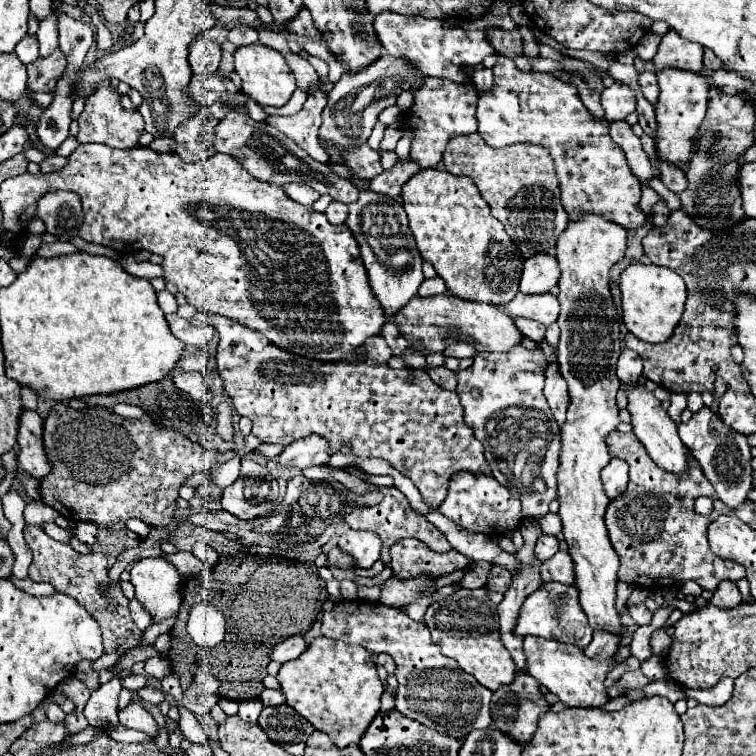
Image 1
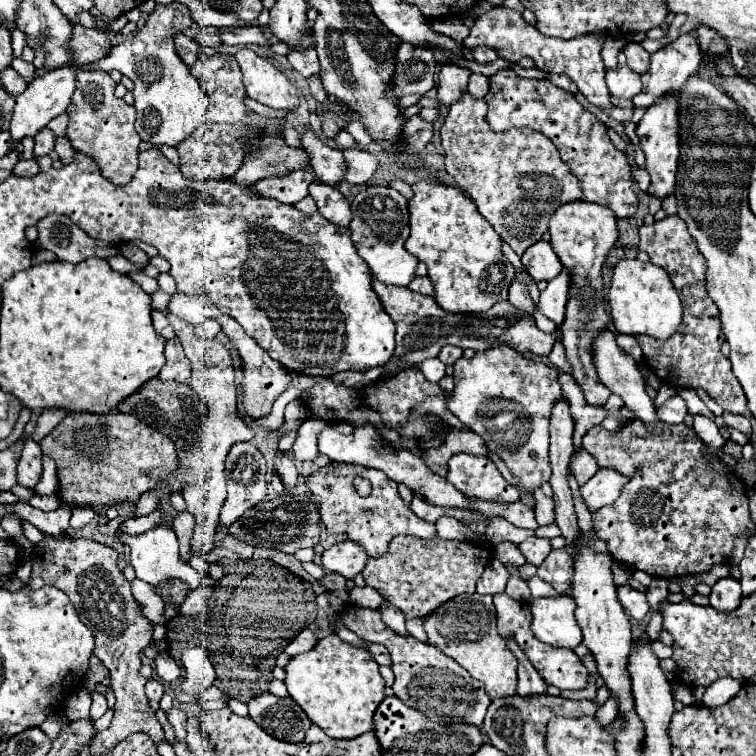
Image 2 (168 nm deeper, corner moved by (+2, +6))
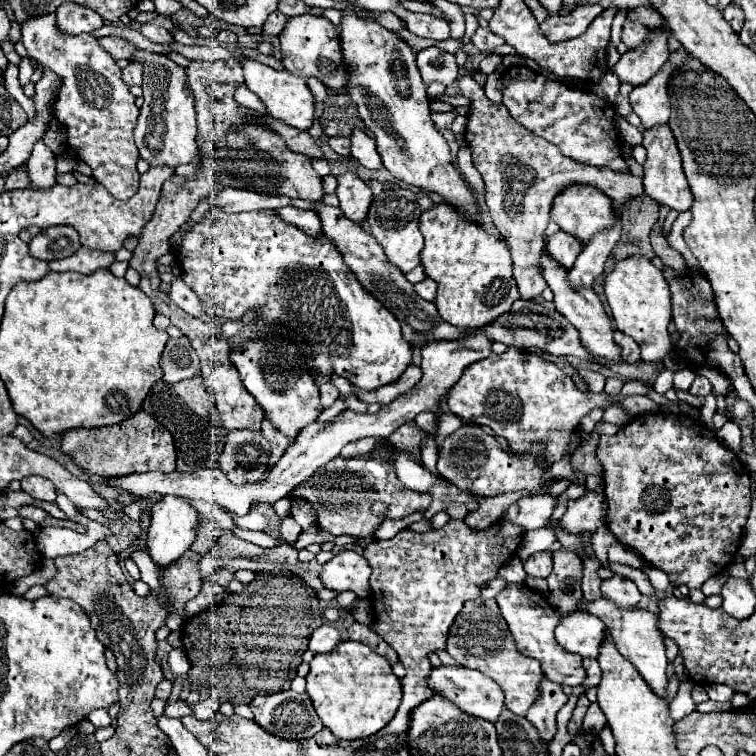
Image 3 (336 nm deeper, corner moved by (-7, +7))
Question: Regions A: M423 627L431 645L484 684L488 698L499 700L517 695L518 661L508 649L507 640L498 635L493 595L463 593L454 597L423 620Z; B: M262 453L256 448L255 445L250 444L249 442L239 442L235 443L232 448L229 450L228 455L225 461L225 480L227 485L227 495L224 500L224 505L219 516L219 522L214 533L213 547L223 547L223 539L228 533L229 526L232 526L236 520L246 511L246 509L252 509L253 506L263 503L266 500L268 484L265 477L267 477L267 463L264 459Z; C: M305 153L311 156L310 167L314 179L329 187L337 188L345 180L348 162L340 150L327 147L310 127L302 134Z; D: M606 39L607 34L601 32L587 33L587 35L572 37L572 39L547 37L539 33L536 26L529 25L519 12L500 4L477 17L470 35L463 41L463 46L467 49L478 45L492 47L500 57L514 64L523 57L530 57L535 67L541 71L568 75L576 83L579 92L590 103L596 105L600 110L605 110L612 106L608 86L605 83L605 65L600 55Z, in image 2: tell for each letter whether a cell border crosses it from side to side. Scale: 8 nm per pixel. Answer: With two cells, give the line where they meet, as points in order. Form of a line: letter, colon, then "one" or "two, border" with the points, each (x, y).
A: one
B: one
C: one
D: one

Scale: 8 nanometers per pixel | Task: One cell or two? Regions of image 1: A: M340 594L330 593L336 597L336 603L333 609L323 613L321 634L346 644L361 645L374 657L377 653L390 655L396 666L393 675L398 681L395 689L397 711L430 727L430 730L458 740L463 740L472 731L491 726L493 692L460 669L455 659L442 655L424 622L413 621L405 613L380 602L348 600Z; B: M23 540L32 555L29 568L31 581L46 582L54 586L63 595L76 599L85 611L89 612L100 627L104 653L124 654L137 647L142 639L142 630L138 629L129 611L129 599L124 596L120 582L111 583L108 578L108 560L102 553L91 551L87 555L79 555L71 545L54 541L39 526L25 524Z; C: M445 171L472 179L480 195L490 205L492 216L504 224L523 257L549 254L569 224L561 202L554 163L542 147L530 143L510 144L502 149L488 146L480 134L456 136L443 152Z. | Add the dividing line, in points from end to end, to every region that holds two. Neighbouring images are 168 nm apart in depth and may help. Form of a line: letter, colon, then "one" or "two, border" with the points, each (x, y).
A: one
B: one
C: one

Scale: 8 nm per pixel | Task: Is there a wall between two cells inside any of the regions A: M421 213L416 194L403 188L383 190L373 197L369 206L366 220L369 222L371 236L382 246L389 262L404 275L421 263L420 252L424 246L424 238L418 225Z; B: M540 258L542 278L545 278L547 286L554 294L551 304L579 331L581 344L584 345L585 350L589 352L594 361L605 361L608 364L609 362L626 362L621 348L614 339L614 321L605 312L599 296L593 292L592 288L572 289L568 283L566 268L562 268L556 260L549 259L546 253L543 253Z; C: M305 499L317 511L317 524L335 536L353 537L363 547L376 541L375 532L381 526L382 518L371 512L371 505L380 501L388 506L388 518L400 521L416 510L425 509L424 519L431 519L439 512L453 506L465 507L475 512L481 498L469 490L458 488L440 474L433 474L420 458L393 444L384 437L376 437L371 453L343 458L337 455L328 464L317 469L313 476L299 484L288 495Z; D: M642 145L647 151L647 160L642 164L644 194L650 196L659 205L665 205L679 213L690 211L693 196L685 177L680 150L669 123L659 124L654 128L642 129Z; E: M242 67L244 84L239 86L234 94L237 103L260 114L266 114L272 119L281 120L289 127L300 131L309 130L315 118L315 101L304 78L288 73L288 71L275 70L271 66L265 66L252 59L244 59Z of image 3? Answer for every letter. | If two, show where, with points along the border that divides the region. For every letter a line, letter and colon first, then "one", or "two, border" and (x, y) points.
A: one
B: one
C: two, border (371, 453), (381, 456), (405, 486), (428, 497), (430, 501), (426, 509)
D: one
E: two, border (245, 83), (245, 86), (264, 104), (266, 113)

